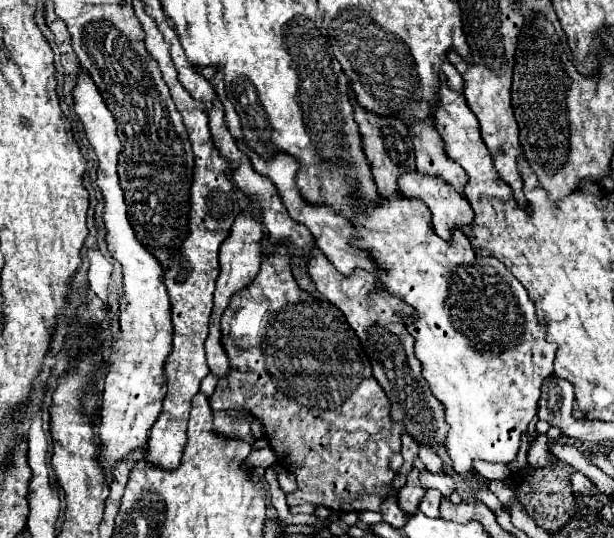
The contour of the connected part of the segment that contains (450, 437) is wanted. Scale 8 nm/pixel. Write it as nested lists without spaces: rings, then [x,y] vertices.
[[[397,195],[397,199],[381,197],[381,203],[377,203],[377,207],[369,207],[369,211],[365,211],[365,215],[361,215],[361,223],[353,223],[353,227],[355,227],[357,243],[361,241],[361,247],[369,247],[369,251],[373,251],[373,259],[377,259],[377,263],[381,263],[381,267],[389,267],[389,275],[385,275],[387,291],[399,291],[397,295],[415,309],[415,315],[407,317],[407,331],[411,331],[411,335],[415,337],[415,357],[421,363],[421,373],[423,373],[425,381],[429,383],[431,393],[445,407],[445,421],[449,425],[449,431],[445,437],[445,447],[453,461],[453,469],[459,471],[459,475],[469,479],[473,475],[471,473],[473,459],[483,459],[489,463],[503,463],[503,465],[509,465],[511,461],[515,461],[517,451],[521,447],[521,435],[523,435],[523,431],[527,431],[527,425],[531,423],[531,419],[537,413],[537,399],[541,395],[541,383],[545,377],[549,377],[553,373],[553,355],[557,351],[555,343],[545,341],[545,335],[547,335],[545,325],[539,323],[539,319],[535,315],[535,303],[529,299],[525,287],[519,283],[517,277],[511,275],[511,271],[499,259],[477,255],[473,251],[473,247],[469,245],[469,239],[459,229],[453,231],[449,241],[443,241],[441,237],[437,237],[431,229],[431,213],[425,207],[425,203],[421,203],[421,199],[405,199],[403,195]]]

